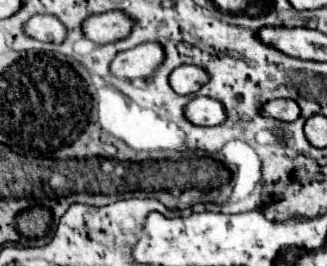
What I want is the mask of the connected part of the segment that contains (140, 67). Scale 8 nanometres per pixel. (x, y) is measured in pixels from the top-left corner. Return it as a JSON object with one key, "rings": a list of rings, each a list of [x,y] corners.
{"rings":[[[141,43],[133,49],[119,51],[111,61],[111,73],[125,79],[147,79],[161,65],[163,49],[159,43]]]}

